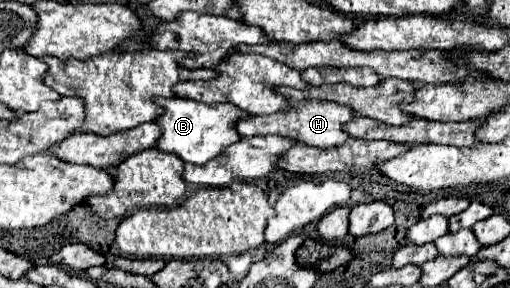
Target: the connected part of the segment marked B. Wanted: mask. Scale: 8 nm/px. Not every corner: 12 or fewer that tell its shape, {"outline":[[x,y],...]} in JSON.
{"outline":[[157,97],[157,149],[203,165],[249,117],[229,103]]}

